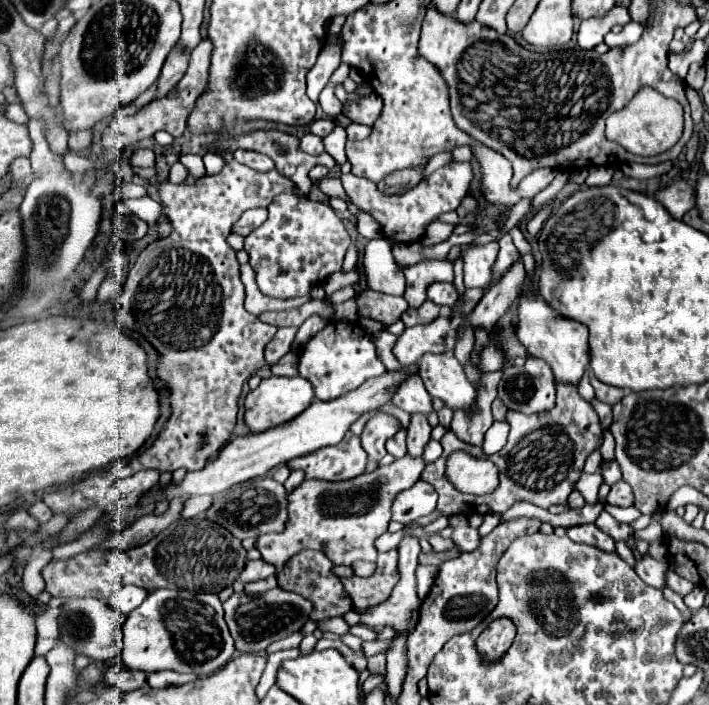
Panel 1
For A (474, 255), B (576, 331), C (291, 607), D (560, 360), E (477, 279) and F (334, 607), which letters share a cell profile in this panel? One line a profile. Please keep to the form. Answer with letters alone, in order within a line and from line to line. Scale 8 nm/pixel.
A E
B D
C
F

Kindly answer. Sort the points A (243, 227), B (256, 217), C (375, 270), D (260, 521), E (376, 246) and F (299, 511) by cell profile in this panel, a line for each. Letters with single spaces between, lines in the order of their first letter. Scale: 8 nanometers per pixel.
A B
C E
D
F

